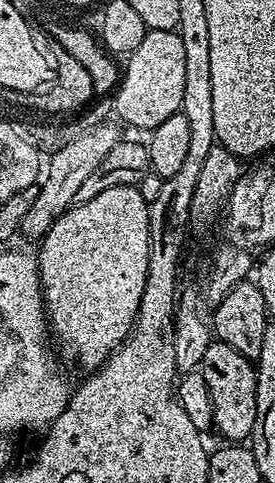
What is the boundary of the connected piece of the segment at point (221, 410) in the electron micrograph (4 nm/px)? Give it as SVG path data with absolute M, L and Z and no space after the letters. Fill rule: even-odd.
M213 339L206 346L198 369L206 378L206 386L212 399L212 423L215 431L221 432L228 442L244 442L253 435L257 409L256 365L247 360L234 346L226 346L226 342Z

